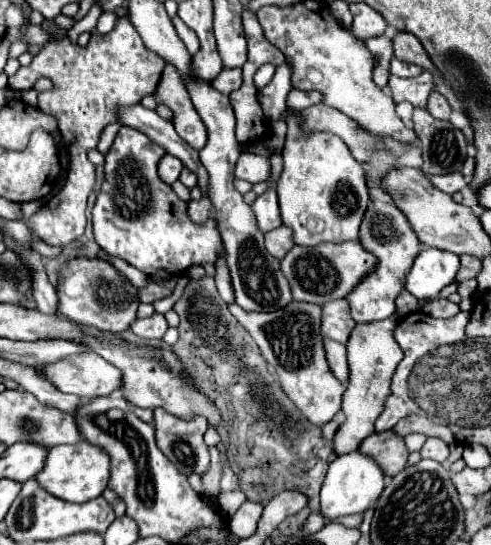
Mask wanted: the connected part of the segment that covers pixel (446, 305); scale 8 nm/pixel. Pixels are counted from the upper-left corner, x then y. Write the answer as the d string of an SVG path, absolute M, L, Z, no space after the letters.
M433 299L423 305L423 311L435 319L447 319L447 317L453 317L455 313L459 313L459 305L451 303L449 299Z

